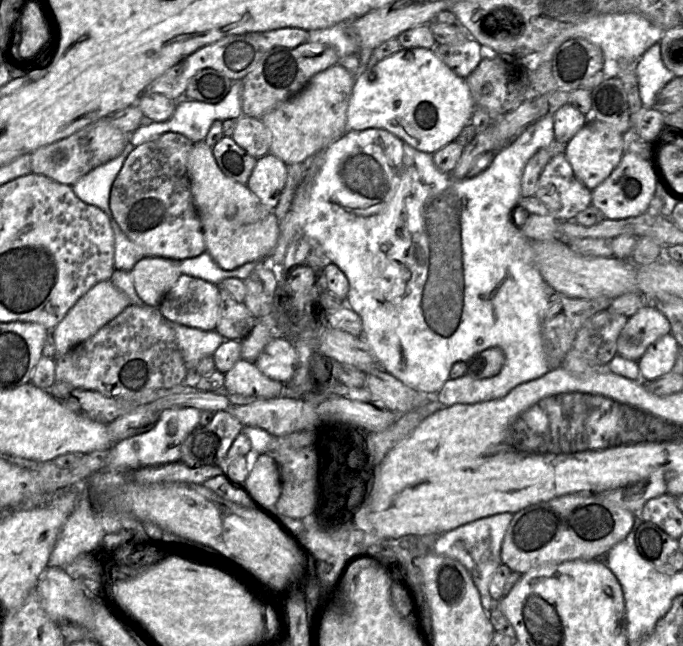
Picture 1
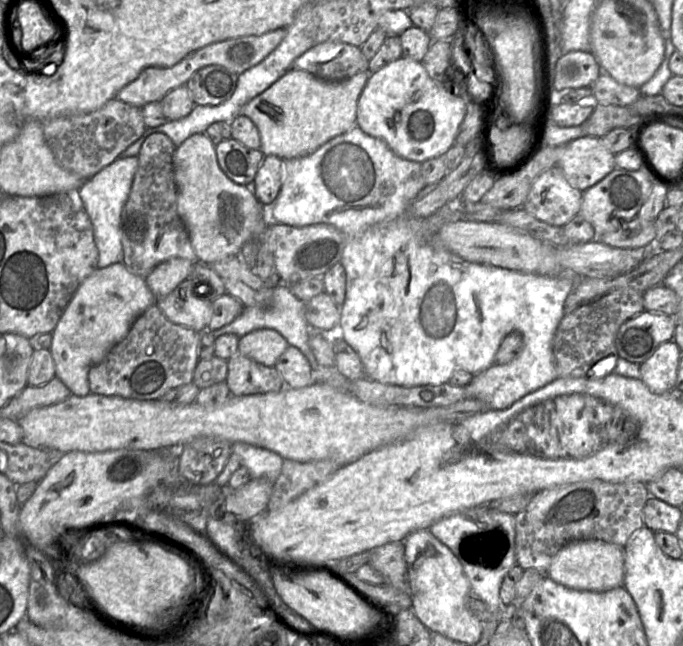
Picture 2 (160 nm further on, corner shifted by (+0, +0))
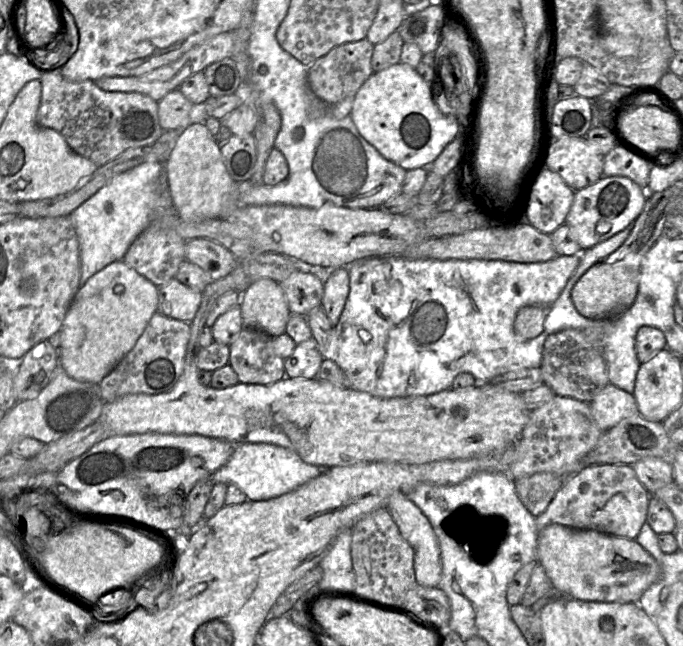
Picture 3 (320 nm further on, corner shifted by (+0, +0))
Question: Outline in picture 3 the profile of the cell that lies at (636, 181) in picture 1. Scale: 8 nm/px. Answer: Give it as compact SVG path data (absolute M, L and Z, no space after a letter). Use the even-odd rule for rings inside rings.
M603 176L594 184L575 191L565 224L582 250L586 250L631 226L642 211L647 195L646 188L627 177Z

